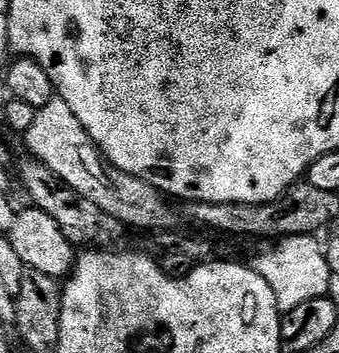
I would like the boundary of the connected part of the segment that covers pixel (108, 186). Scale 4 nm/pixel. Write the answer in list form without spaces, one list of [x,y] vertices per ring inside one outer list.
[[[54,96],[43,108],[37,110],[31,128],[23,135],[23,142],[32,157],[37,158],[61,182],[66,182],[79,196],[91,200],[98,208],[103,208],[107,216],[123,223],[126,228],[133,226],[137,230],[157,230],[169,232],[174,229],[177,214],[168,206],[166,195],[156,190],[151,184],[139,180],[114,166],[107,165],[101,149],[89,138],[89,134],[79,124],[79,116],[71,112],[71,108],[60,96]]]

